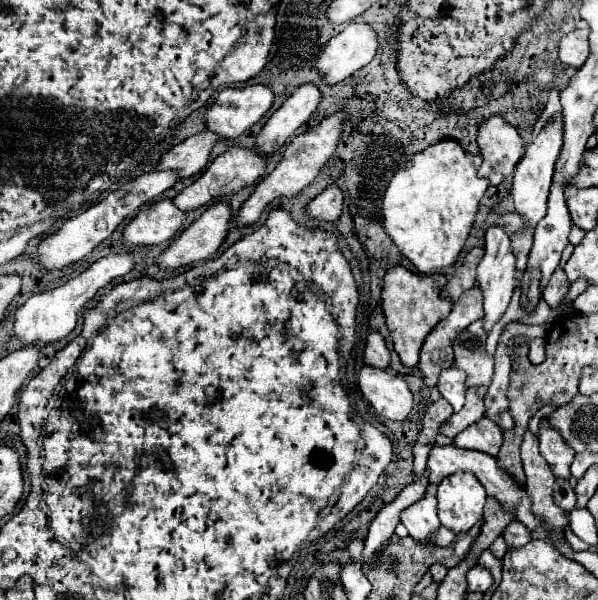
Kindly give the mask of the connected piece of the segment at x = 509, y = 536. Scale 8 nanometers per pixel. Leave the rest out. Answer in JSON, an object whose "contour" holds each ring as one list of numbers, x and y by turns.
{"contour":[[512,521,512,523,502,531,502,537,504,537,504,541,506,541,508,551,512,551,512,549,520,549,522,545,526,545,526,543,530,541,530,531,528,531,522,523]]}

